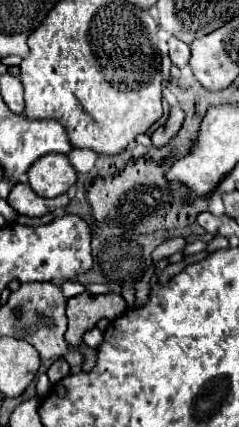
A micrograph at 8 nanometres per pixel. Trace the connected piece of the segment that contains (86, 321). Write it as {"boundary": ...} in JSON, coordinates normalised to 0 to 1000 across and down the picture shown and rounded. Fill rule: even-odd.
{"boundary":[[[343,684],[326,693],[285,698],[276,740],[285,740],[285,806],[335,806],[351,778],[385,773],[410,749],[444,745],[481,749],[527,726],[527,703],[502,689],[368,689]]]}

